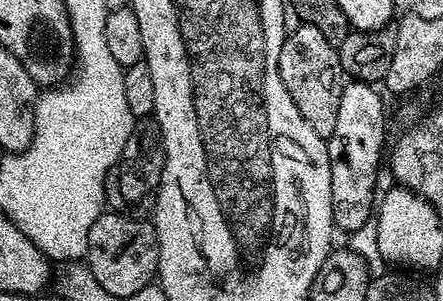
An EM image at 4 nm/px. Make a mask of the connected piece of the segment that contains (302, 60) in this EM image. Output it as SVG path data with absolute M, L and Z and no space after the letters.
M315 25L307 26L298 28L285 38L278 57L278 69L282 85L286 85L298 113L302 113L314 133L327 141L338 121L338 105L344 92L346 72L340 64L337 48L328 40L327 34Z

